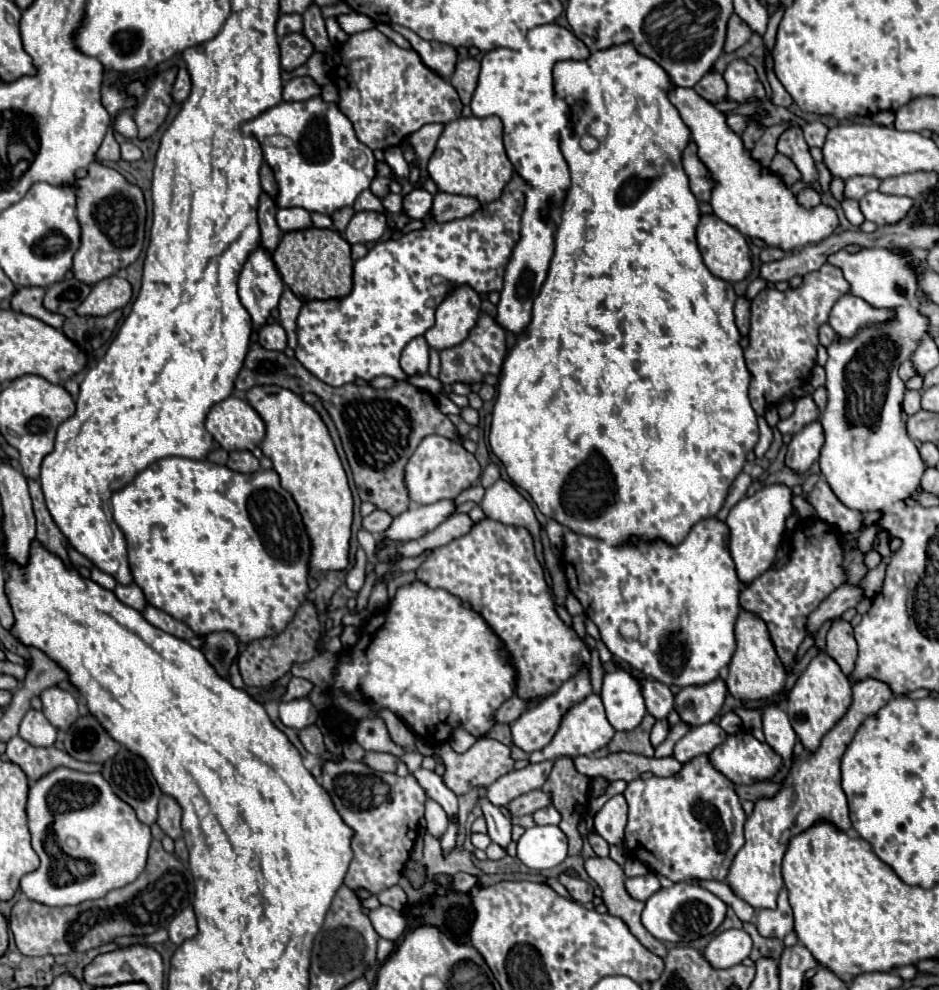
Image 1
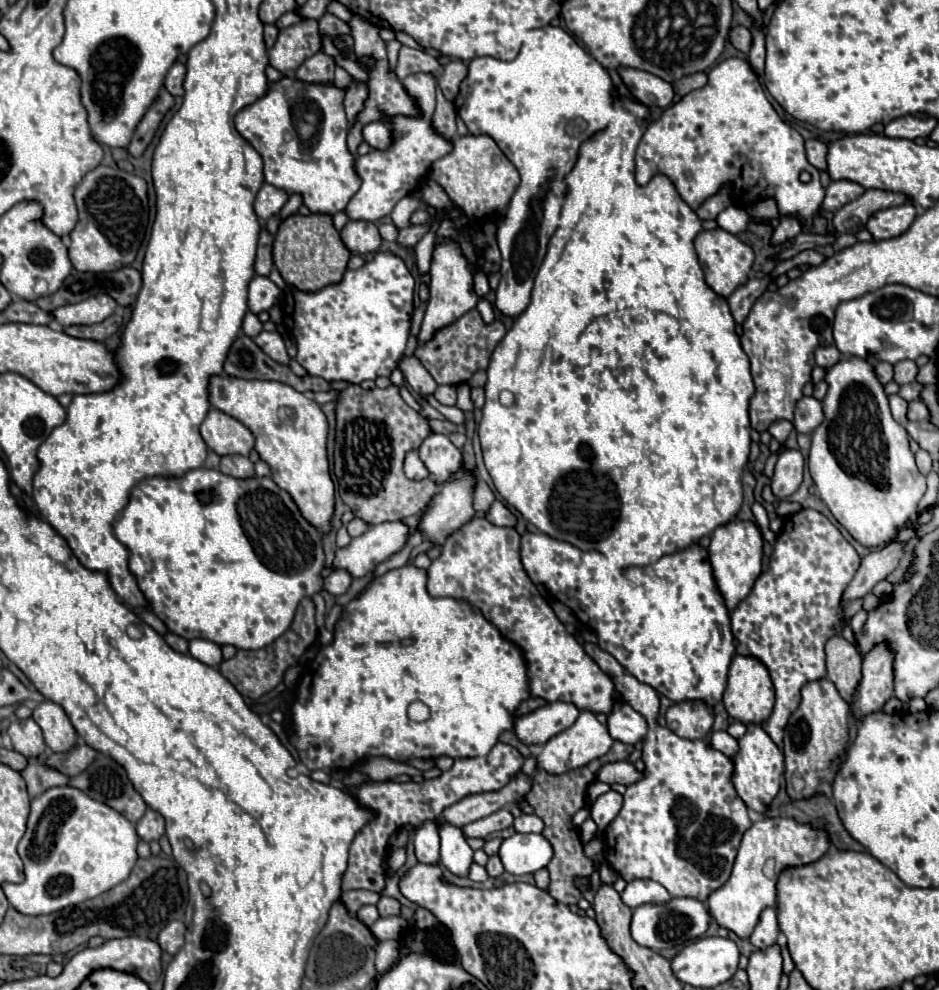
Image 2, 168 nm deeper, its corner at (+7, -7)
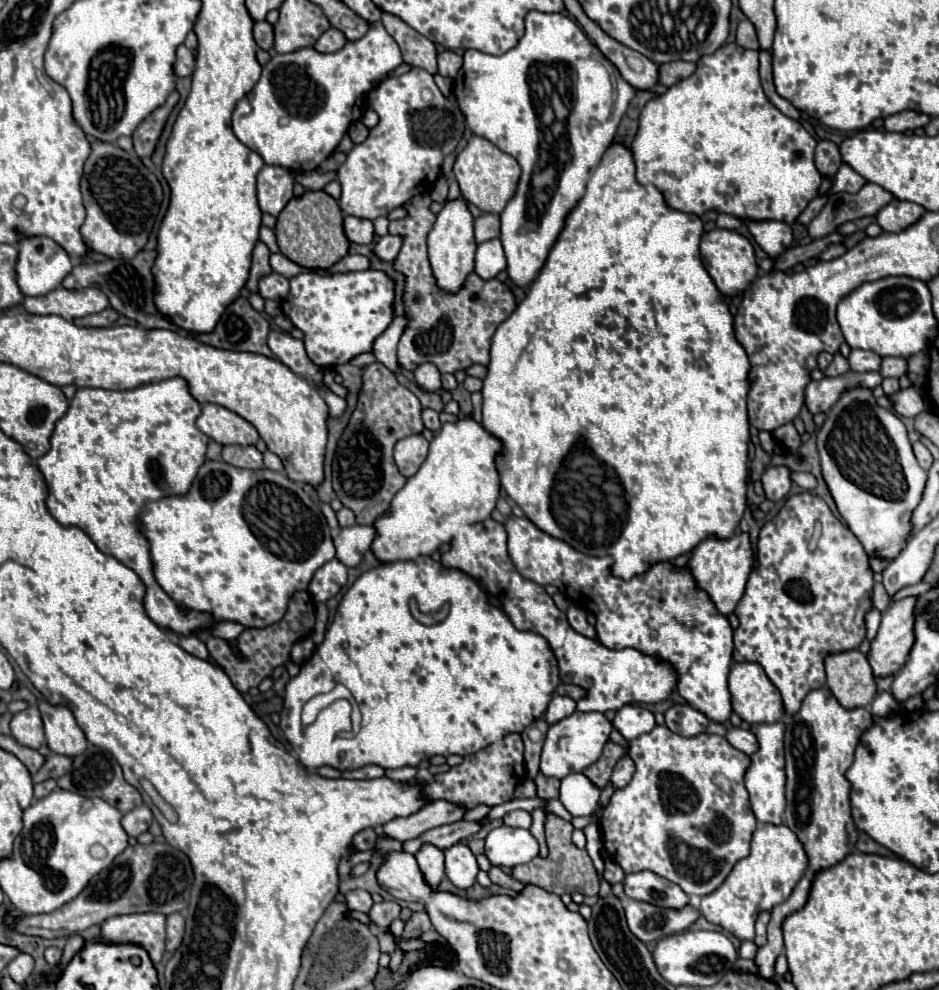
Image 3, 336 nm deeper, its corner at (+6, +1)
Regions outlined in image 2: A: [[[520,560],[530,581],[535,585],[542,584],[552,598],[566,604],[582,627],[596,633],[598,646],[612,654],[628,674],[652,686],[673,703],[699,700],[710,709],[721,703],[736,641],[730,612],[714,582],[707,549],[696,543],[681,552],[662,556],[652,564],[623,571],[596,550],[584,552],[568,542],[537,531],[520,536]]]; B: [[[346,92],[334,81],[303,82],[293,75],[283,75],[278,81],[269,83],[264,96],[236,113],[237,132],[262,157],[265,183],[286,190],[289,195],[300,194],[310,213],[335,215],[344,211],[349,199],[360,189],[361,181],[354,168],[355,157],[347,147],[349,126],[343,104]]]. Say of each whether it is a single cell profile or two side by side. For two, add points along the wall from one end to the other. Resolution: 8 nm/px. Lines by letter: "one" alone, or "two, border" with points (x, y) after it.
A: one
B: one

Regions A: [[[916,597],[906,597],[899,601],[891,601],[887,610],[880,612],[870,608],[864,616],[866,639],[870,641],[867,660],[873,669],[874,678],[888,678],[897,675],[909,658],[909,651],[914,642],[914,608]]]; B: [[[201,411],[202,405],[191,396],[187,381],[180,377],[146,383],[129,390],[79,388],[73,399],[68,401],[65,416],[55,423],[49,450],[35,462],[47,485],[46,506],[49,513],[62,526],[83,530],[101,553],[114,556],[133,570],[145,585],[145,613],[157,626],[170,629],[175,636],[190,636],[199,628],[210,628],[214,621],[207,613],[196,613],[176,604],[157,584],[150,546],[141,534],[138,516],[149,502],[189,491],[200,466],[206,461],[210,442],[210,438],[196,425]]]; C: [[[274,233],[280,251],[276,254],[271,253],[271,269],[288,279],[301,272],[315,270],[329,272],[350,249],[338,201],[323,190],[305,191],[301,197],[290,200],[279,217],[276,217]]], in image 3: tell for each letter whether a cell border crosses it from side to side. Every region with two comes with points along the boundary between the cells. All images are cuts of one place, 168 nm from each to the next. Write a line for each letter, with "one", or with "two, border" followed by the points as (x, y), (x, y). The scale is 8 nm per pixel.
A: two, border (882, 612), (876, 633), (869, 640)
B: one
C: two, border (279, 253), (282, 253), (288, 259), (308, 270)

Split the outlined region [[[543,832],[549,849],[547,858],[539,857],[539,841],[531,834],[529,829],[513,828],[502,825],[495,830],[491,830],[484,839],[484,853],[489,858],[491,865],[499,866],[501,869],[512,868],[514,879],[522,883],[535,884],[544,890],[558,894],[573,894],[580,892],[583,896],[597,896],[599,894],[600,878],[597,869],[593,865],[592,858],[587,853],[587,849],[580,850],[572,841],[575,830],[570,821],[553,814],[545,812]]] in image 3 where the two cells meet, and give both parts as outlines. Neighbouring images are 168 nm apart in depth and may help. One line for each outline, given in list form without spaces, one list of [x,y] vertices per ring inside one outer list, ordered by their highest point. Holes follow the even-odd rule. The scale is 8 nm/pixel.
[[[552,812],[545,813],[543,832],[549,849],[547,858],[541,858],[537,855],[536,858],[533,858],[533,861],[515,866],[512,869],[512,876],[522,883],[535,884],[535,886],[544,888],[544,890],[553,892],[553,894],[558,894],[559,897],[562,894],[571,895],[573,892],[580,892],[585,897],[597,896],[601,879],[598,878],[597,869],[593,865],[587,849],[580,850],[573,844],[572,835],[575,830],[573,824]]]
[[[502,825],[491,830],[484,839],[484,853],[491,865],[514,868],[533,861],[539,854],[539,841],[529,829]]]

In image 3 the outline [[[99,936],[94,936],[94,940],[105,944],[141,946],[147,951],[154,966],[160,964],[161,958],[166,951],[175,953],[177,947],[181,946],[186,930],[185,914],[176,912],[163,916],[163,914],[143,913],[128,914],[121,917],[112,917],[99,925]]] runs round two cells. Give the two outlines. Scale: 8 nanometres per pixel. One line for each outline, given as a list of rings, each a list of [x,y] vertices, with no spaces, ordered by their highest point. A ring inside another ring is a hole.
[[[176,912],[166,916],[166,951],[175,953],[181,946],[186,930],[185,914]]]
[[[143,913],[128,914],[121,917],[112,917],[99,925],[99,936],[94,936],[94,940],[105,944],[141,946],[147,951],[154,966],[160,964],[166,952],[166,916],[163,914]]]

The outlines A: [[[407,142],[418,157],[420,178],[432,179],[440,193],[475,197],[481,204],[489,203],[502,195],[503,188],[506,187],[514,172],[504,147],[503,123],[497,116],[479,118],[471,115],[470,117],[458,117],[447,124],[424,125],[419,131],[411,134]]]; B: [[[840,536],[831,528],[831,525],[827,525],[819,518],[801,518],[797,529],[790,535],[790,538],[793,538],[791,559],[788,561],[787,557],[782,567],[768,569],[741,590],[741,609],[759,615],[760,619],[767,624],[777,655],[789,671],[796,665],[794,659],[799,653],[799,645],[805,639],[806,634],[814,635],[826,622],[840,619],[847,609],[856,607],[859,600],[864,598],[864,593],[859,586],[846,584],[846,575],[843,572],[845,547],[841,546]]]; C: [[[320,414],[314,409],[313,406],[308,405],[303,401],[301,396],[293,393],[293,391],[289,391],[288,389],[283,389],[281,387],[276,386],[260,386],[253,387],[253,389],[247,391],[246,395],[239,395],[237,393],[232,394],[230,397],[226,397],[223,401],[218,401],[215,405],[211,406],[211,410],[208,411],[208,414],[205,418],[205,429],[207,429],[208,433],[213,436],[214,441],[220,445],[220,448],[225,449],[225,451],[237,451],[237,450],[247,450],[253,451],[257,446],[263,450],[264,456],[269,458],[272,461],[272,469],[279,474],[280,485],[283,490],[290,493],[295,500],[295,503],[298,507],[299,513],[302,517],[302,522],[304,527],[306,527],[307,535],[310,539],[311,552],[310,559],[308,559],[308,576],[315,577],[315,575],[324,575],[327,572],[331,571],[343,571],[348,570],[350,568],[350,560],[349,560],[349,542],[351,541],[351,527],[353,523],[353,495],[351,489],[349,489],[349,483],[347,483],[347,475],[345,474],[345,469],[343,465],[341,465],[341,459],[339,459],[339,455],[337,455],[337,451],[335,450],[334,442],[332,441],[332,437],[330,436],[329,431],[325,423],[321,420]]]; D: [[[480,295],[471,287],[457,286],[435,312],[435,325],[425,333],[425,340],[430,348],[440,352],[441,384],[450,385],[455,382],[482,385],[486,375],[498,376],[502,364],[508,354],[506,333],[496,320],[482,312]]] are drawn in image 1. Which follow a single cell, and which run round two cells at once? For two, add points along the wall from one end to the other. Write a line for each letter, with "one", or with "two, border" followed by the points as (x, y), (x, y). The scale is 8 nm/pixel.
A: two, border (444, 124), (426, 162), (425, 168), (428, 177)
B: two, border (845, 584), (843, 583), (835, 588), (807, 616), (804, 624), (807, 633)
C: two, border (244, 396), (265, 425), (265, 434), (260, 445)
D: two, border (481, 311), (466, 337), (459, 344), (444, 348), (440, 352)

